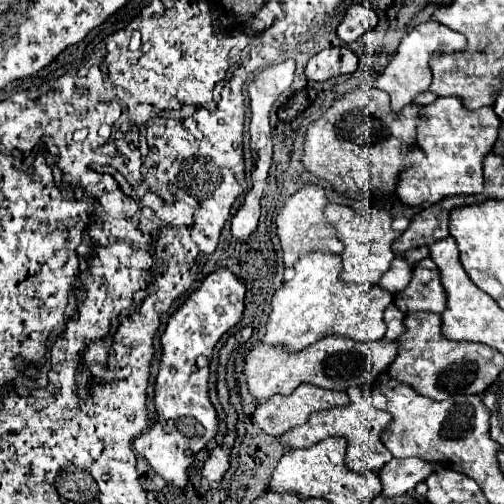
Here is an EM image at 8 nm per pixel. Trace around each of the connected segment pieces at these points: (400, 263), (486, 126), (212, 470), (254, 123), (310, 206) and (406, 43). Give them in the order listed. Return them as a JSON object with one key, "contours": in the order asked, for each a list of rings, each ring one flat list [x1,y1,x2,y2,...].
{"contours":[[[396,257,390,271,380,279,380,289,388,291,390,295,396,295,398,291,402,291,406,285,408,285,408,279,412,277,412,267,402,259,402,257]],[[438,97,434,103,422,107,420,123,416,127,416,145,426,153,424,171,410,171,406,167,398,175,396,197,408,207,424,207,458,193,482,193,482,159,494,147,500,119,492,107,478,111,466,109,460,99]],[[216,447,216,449,208,455,208,459,204,461,202,475,204,475,208,481,220,481,226,469,228,469,228,449]],[[286,59,282,63,270,65,268,69,260,71,248,85,250,109,252,109,250,139,258,139,260,133,270,135,270,123,268,123,270,107,278,99,278,95,290,87,292,79,294,79,294,59]],[[304,185,298,193,294,193,286,205,282,207,278,219,276,219,276,235,280,239,282,251,284,251,284,265,292,267,302,255,312,253,312,251,320,251,320,253,332,253,332,255,340,255,342,247,340,247,340,239,336,239,336,235,332,235,332,231,328,231,328,223,324,223,324,207,326,207,328,199,322,187,318,185]],[[420,23,418,27,414,27,398,45,396,53,392,55,390,63,386,65,386,69,382,71,382,75,374,81,368,81,364,85,360,85,362,89,380,89,386,91,390,95,390,107,392,111,400,111,406,105,412,103,412,99,422,93,428,91,428,85,432,83,432,71,428,71,428,59,436,49,444,49,444,51,456,51,456,49,464,49,464,35,440,25,440,23]]]}

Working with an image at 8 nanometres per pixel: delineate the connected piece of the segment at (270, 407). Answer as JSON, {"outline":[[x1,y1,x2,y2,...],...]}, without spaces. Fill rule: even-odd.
{"outline":[[300,385,292,395,274,395,268,403,258,405,254,421,258,427,274,437,284,435,288,429,304,423,310,413,320,409,334,409,348,405,350,399,346,391,320,389,316,385]]}

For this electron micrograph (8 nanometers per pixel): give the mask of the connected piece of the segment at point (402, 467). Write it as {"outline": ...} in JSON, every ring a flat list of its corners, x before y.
{"outline":[[418,457,392,459,380,469,382,495,398,497,398,495,412,493,416,483,424,481,430,473,432,473,432,465]]}

